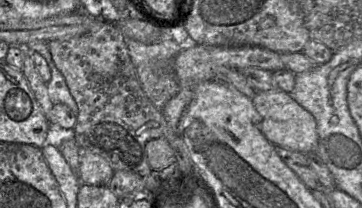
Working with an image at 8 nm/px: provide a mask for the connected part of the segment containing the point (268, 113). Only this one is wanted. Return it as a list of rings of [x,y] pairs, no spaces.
[[[280,89],[257,92],[253,104],[259,114],[259,127],[275,146],[304,154],[313,154],[318,144],[317,124],[313,115]]]

